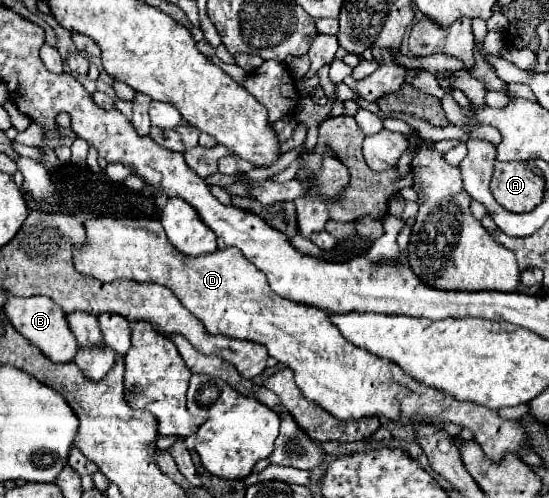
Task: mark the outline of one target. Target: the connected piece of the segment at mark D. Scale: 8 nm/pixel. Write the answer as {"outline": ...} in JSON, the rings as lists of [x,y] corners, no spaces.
{"outline":[[[92,217],[84,221],[84,229],[86,243],[82,247],[74,245],[72,253],[76,271],[100,281],[152,281],[172,289],[182,305],[202,321],[210,335],[248,339],[264,345],[270,357],[286,363],[294,371],[296,385],[304,397],[338,419],[348,421],[384,415],[392,421],[400,417],[402,423],[410,423],[440,417],[472,429],[474,439],[492,461],[502,461],[506,453],[528,447],[526,433],[518,421],[500,419],[492,409],[472,405],[470,401],[456,401],[448,397],[448,393],[440,393],[440,389],[412,381],[394,361],[384,361],[346,341],[336,325],[332,325],[326,311],[304,303],[292,303],[272,293],[266,275],[248,263],[238,249],[218,249],[208,257],[180,257],[180,253],[168,245],[162,225],[154,219]]]}

